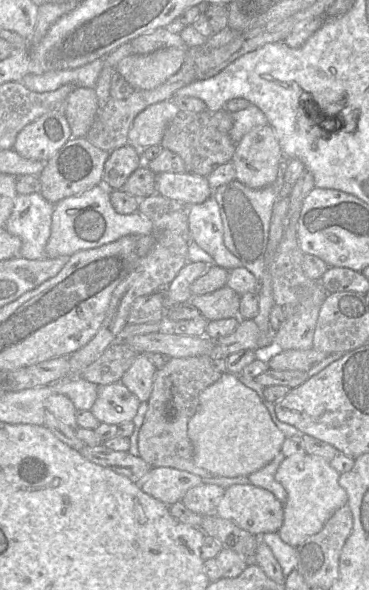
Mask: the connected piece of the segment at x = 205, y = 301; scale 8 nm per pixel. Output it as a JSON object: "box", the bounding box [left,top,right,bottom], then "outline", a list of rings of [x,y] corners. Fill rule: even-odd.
{"box":[189,286,240,321],"outline":[[[224,286],[211,293],[193,296],[189,301],[207,321],[238,317],[240,295]]]}

